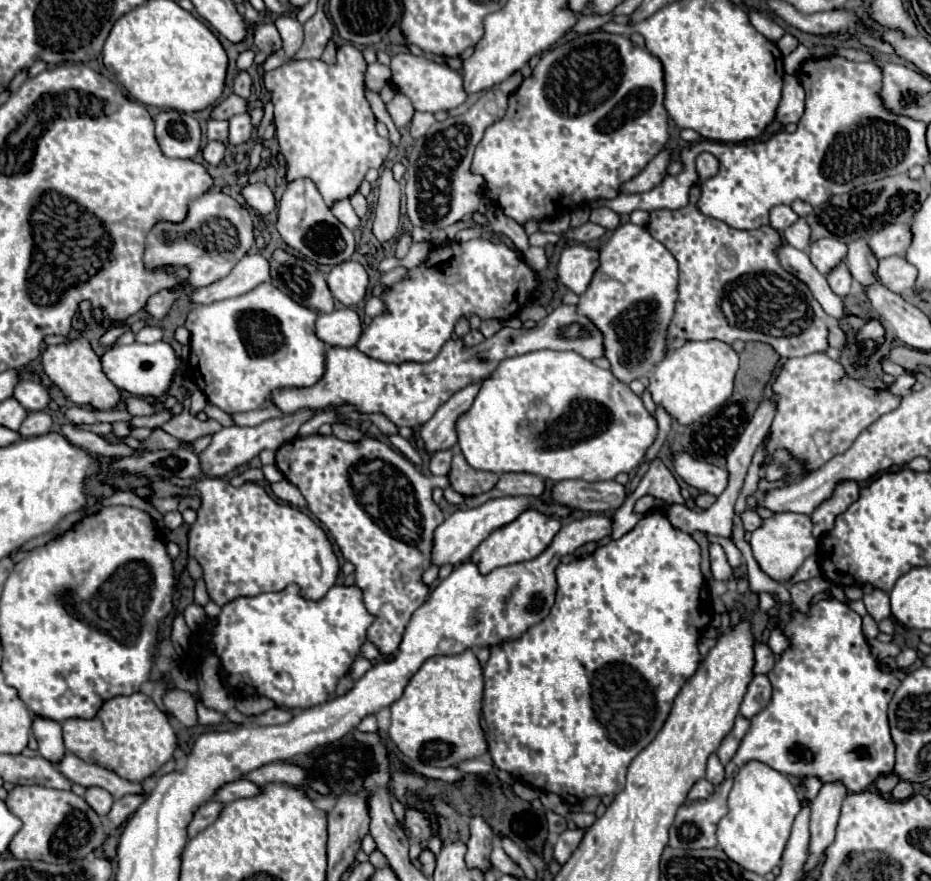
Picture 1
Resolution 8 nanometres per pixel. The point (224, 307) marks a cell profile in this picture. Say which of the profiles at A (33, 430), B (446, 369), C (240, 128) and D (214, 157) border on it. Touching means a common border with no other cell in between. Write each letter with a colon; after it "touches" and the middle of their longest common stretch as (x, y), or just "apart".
A: apart
B: touches (304, 386)
C: apart
D: apart

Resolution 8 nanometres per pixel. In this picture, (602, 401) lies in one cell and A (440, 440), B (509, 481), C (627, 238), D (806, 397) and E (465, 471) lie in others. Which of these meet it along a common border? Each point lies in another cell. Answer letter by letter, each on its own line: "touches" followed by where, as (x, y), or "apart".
A: touches (466, 412)
B: touches (527, 472)
C: touches (615, 376)
D: apart
E: touches (473, 467)

